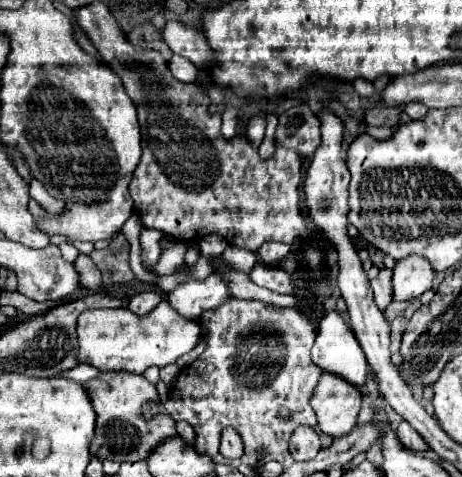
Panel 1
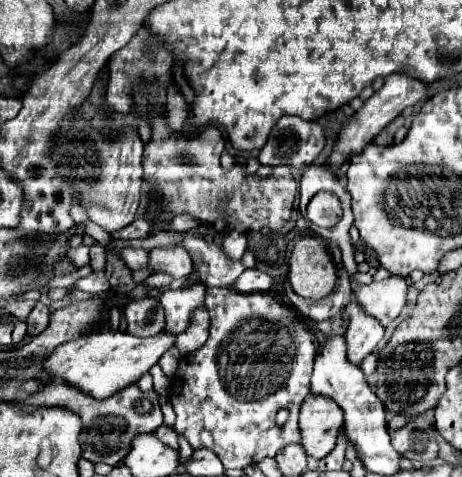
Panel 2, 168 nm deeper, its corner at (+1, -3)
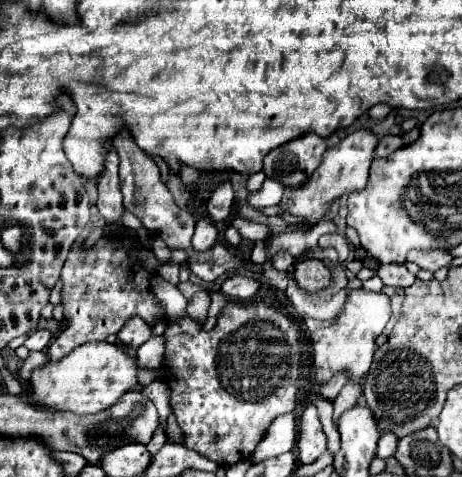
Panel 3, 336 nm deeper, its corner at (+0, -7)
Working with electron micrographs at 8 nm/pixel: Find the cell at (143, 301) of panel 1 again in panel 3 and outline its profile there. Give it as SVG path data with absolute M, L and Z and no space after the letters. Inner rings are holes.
M135 318L129 320L119 332L117 332L119 342L123 342L129 348L139 348L143 342L147 342L151 338L151 328L147 328L147 324L143 324L143 320Z

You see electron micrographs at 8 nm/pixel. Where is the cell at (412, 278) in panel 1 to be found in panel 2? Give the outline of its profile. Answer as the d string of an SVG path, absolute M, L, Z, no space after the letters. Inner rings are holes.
M390 276L386 280L354 288L358 304L370 316L378 318L384 326L388 326L404 308L406 294L408 294L408 282L402 276Z

